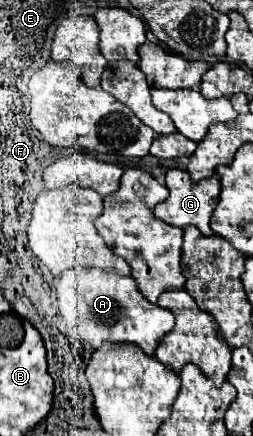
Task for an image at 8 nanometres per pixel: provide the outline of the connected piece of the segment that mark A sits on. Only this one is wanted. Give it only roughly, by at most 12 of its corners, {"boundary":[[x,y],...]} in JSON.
{"boundary":[[72,267],[56,279],[66,325],[96,349],[154,355],[174,315],[134,277]]}

